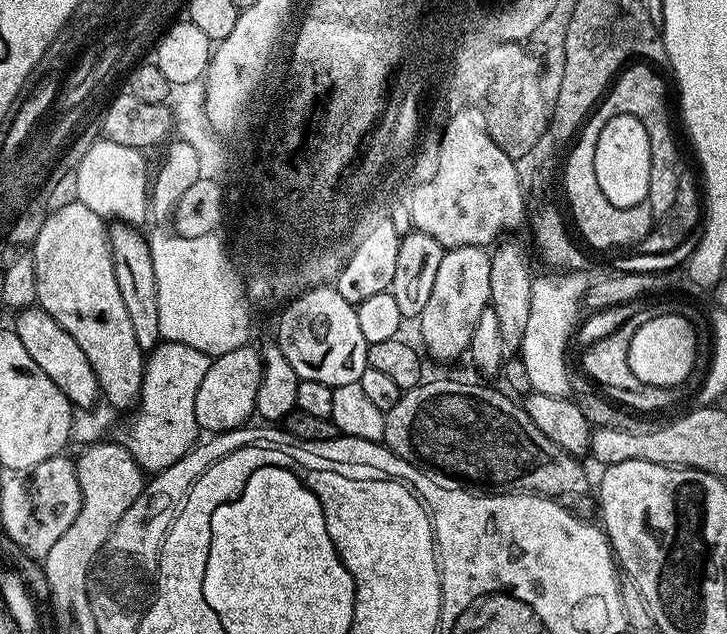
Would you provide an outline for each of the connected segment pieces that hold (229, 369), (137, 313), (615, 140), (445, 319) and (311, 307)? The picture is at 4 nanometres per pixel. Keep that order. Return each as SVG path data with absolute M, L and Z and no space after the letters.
M252 346L230 350L230 354L215 357L194 398L194 414L197 416L198 428L205 433L215 434L245 427L256 411L255 398L258 395L259 383L262 382L262 374L263 358Z
M113 223L108 230L108 244L112 248L114 278L118 278L118 291L122 293L126 314L130 314L134 338L140 351L149 354L162 340L158 326L158 282L154 282L154 262L148 249L148 240L140 231L139 227L130 224Z
M619 114L602 127L595 147L594 175L597 178L596 191L604 194L614 206L637 206L647 201L650 190L650 138L646 138L646 129L638 118L630 114Z
M478 244L445 251L434 278L434 287L430 289L426 310L422 310L418 317L420 336L434 359L456 360L467 353L470 338L474 338L474 326L478 326L478 318L482 318L490 306L491 261L489 249Z
M335 286L312 288L284 304L279 313L275 343L301 380L326 382L336 389L346 383L358 383L368 366L368 343L358 327L354 305L338 294Z

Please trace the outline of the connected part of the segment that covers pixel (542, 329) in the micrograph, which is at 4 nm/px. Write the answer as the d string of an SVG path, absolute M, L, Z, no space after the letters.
M552 270L549 276L537 275L532 281L530 294L530 319L526 322L526 334L520 343L518 356L524 361L532 383L532 392L544 395L565 396L568 391L568 360L564 351L568 348L568 335L574 332L572 315L581 311L581 300L588 288L587 271L570 272Z

